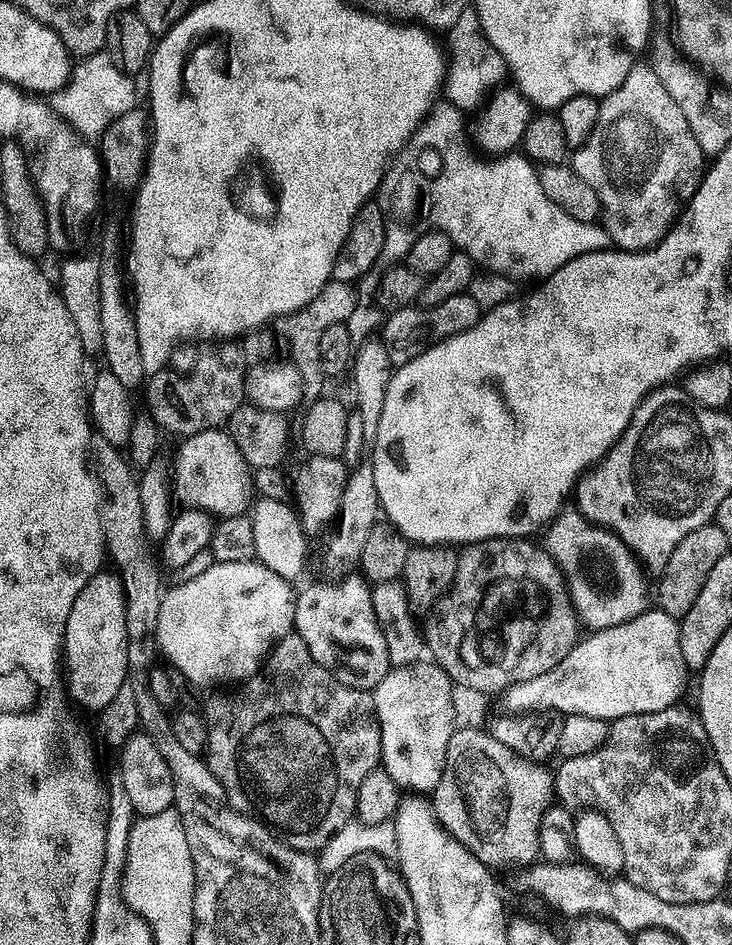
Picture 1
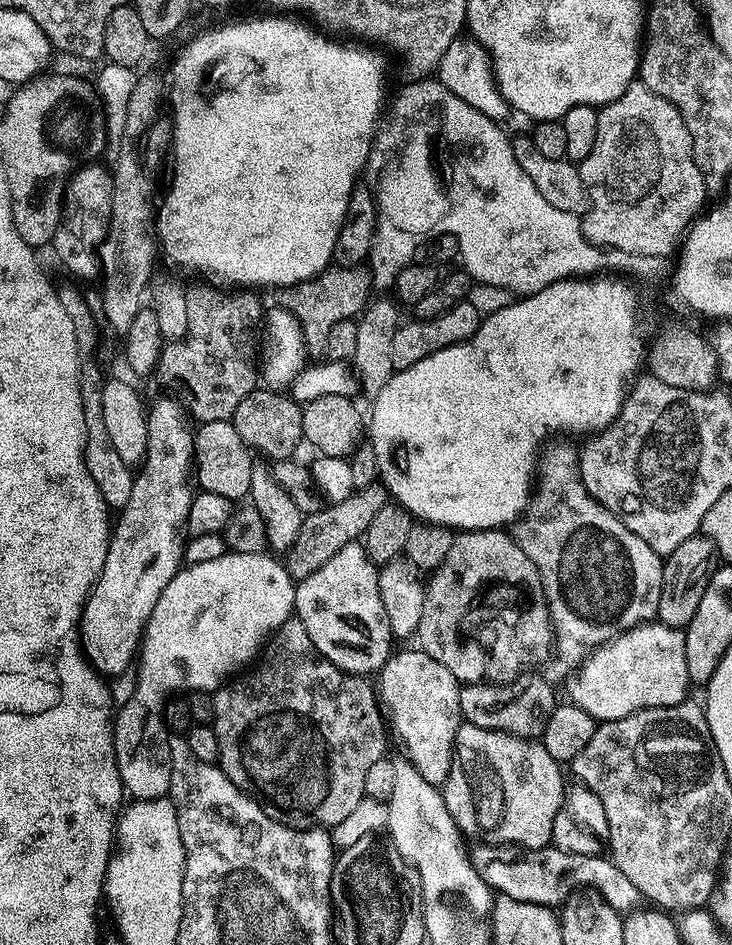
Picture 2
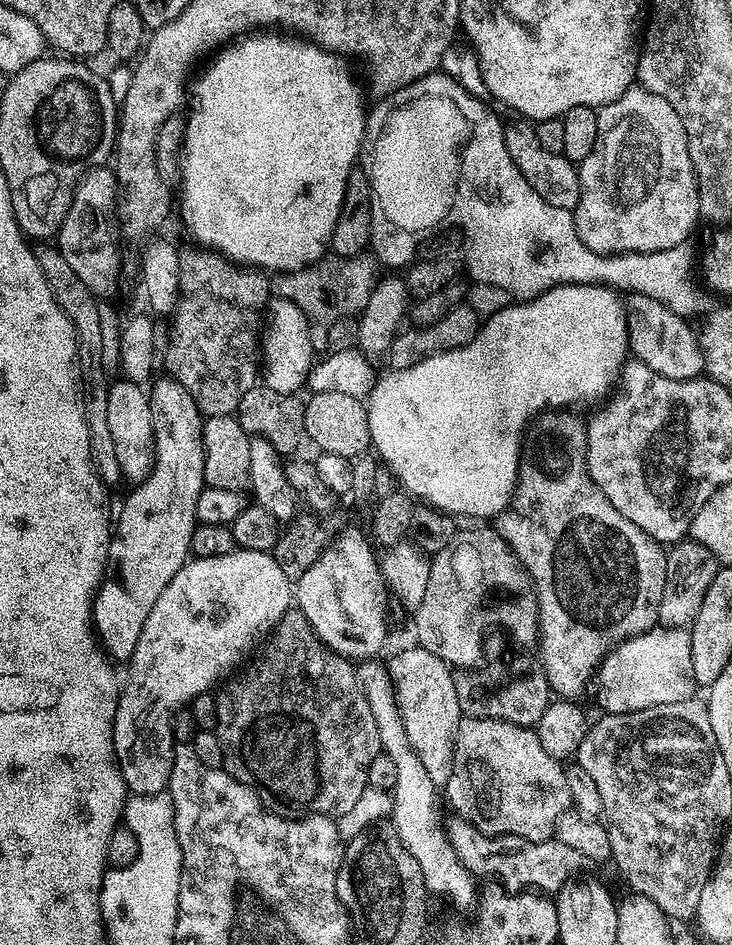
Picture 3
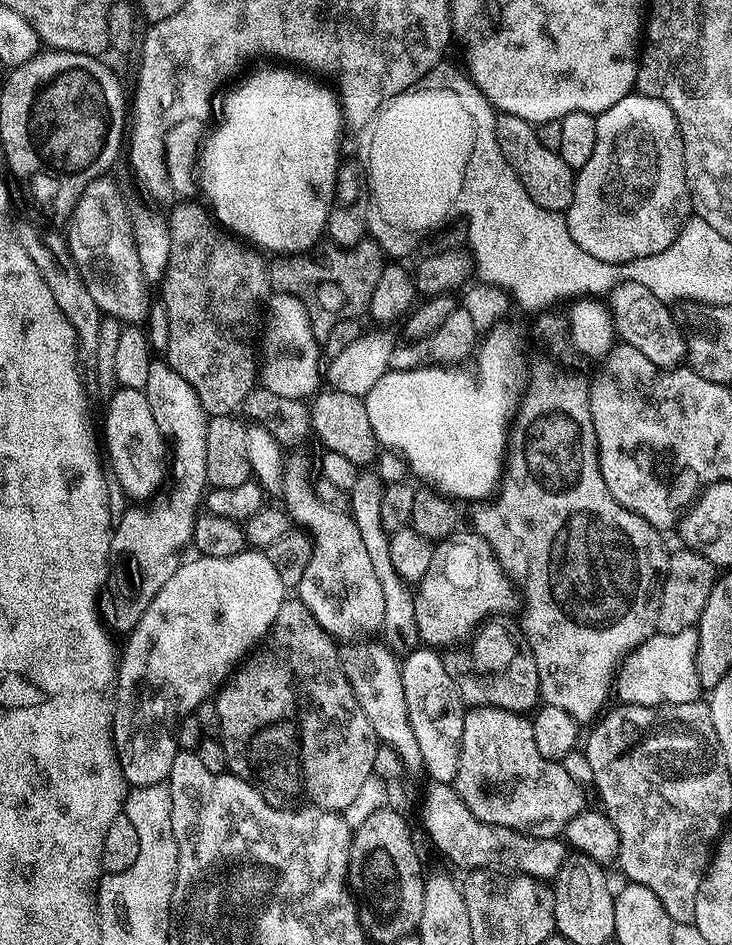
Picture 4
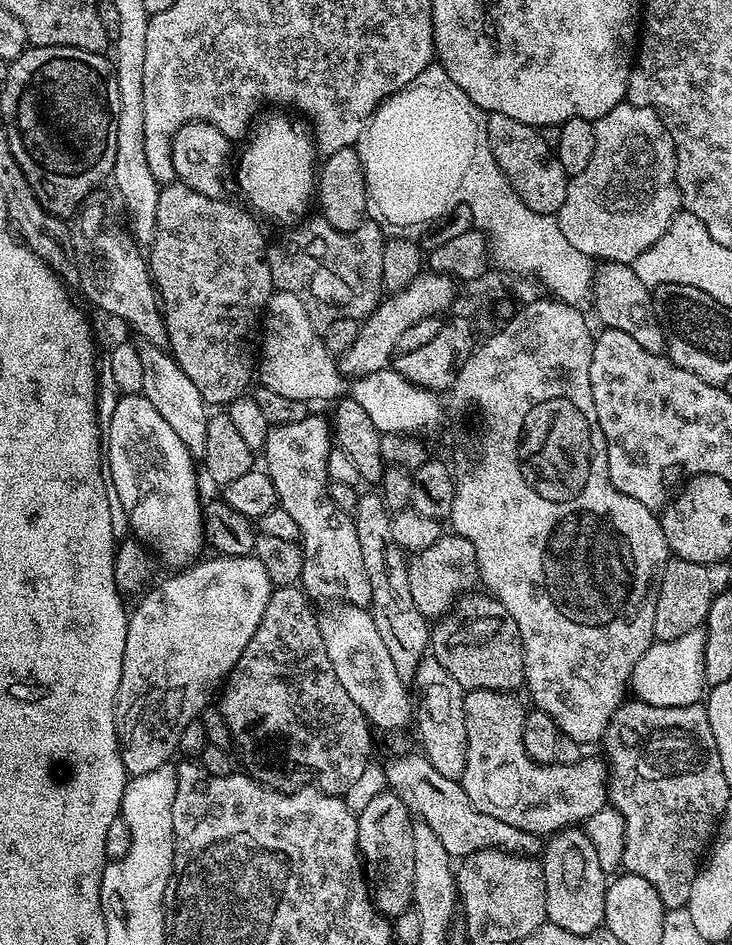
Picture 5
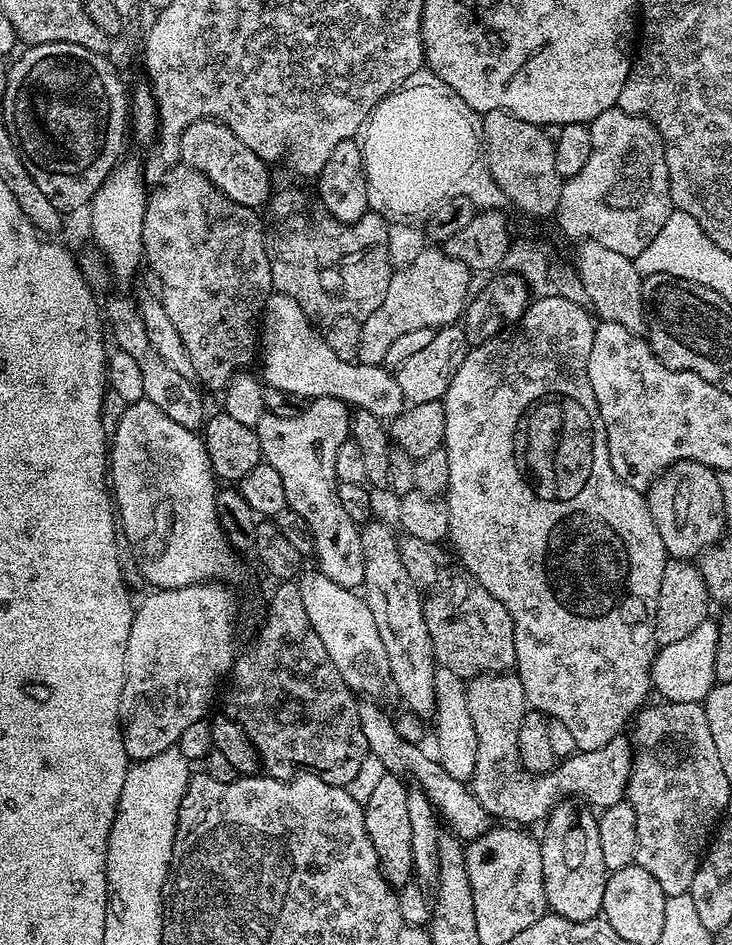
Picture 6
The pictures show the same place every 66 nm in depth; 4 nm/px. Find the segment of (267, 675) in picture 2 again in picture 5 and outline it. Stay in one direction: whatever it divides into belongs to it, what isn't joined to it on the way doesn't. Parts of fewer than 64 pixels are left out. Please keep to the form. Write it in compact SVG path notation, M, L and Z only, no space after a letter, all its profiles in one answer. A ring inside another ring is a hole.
M273 587L270 602L266 602L266 614L262 614L254 638L246 642L242 658L238 658L223 685L218 707L226 718L239 763L253 780L277 792L297 792L302 787L315 786L332 796L344 796L373 759L374 729L350 694L346 694L346 686L338 682L334 662L330 662L326 642L322 642L317 609L312 607L313 601L303 587Z

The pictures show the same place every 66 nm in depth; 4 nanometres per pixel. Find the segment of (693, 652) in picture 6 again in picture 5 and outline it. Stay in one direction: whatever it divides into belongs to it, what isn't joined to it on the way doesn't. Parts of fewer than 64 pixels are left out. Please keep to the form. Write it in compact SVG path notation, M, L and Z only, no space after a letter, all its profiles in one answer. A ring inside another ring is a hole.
M703 627L689 630L682 638L656 640L638 658L638 666L632 671L631 691L635 699L650 706L690 706L701 703L706 696L704 682L704 655L706 638Z

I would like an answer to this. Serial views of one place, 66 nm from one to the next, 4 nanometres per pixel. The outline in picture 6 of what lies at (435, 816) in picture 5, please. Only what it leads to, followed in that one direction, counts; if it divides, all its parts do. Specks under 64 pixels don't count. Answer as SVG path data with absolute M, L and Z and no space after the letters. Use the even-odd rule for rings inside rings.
M367 698L358 703L358 722L362 726L362 734L366 737L368 751L374 758L378 758L378 762L382 762L385 773L407 778L411 783L417 784L436 809L447 831L457 839L467 842L486 834L489 828L493 827L494 820L480 805L471 787L465 781L450 778L450 774L446 774L446 770L433 757L431 760L418 745L403 740L391 714L384 708L387 707Z

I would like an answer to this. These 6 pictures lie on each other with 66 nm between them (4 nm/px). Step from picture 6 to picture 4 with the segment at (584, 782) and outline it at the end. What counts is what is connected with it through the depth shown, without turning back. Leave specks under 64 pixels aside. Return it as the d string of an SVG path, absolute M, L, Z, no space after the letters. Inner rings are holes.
M472 706L465 711L462 726L462 750L458 758L458 774L454 781L456 793L466 802L466 810L482 822L506 826L510 830L525 832L531 836L559 837L570 822L570 818L585 811L585 789L570 774L566 774L563 763L547 760L538 754L534 743L531 719L506 708Z

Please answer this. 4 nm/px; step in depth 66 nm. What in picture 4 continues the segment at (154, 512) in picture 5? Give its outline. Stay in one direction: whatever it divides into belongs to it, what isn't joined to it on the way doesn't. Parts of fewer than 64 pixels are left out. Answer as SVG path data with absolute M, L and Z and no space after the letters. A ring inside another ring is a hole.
M120 386L106 401L106 408L108 413L104 416L102 440L106 445L107 459L108 456L112 459L111 475L114 480L116 475L121 490L132 499L129 501L151 501L161 491L159 488L163 484L165 487L170 460L166 455L166 437L160 432L158 422L154 422L154 414L150 414L150 402L139 387Z

